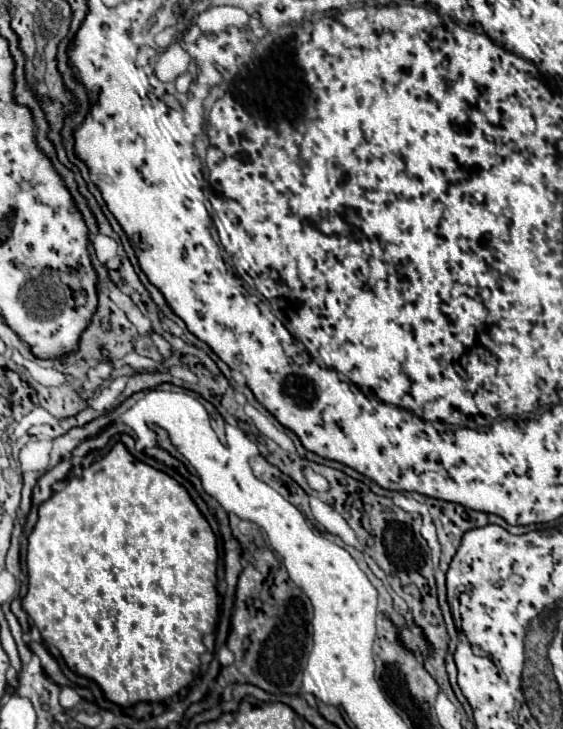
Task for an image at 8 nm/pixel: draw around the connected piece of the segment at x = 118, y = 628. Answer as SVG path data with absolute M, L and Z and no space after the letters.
M117 442L113 450L93 462L83 470L83 478L67 480L67 488L55 492L47 502L39 506L39 520L29 536L29 590L21 600L23 610L29 614L33 624L39 628L45 644L57 646L69 670L89 680L95 680L103 692L103 696L123 708L135 706L137 702L165 702L175 696L181 688L185 688L199 670L199 656L207 650L203 638L215 632L217 624L217 588L215 588L215 570L217 570L217 540L207 520L197 510L195 502L189 498L187 490L177 484L171 476L161 470L155 470L137 458L133 458L127 448Z

